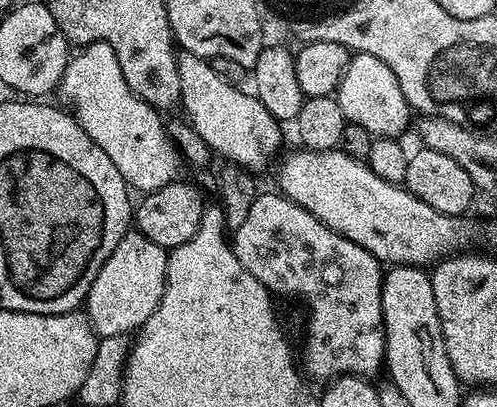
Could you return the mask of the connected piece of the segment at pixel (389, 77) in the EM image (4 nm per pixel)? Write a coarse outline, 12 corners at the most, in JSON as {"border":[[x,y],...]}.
{"border":[[355,53],[336,97],[346,121],[401,139],[412,117],[384,60]]}

